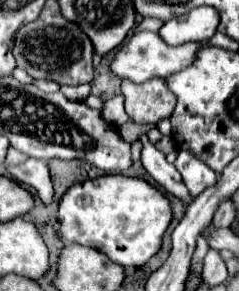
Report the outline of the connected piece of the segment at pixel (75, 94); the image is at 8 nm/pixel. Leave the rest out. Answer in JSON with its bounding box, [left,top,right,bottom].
[59,84,89,100]

